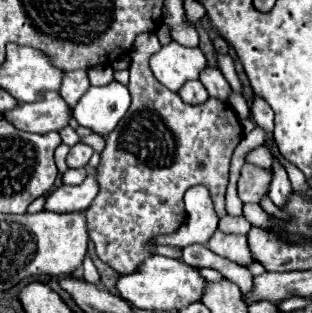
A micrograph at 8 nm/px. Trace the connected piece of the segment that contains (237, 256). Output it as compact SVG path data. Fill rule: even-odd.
M216 230L212 234L212 240L208 240L206 244L214 254L224 256L240 266L246 266L250 262L254 262L246 236L238 236L238 234L224 234L222 230Z

